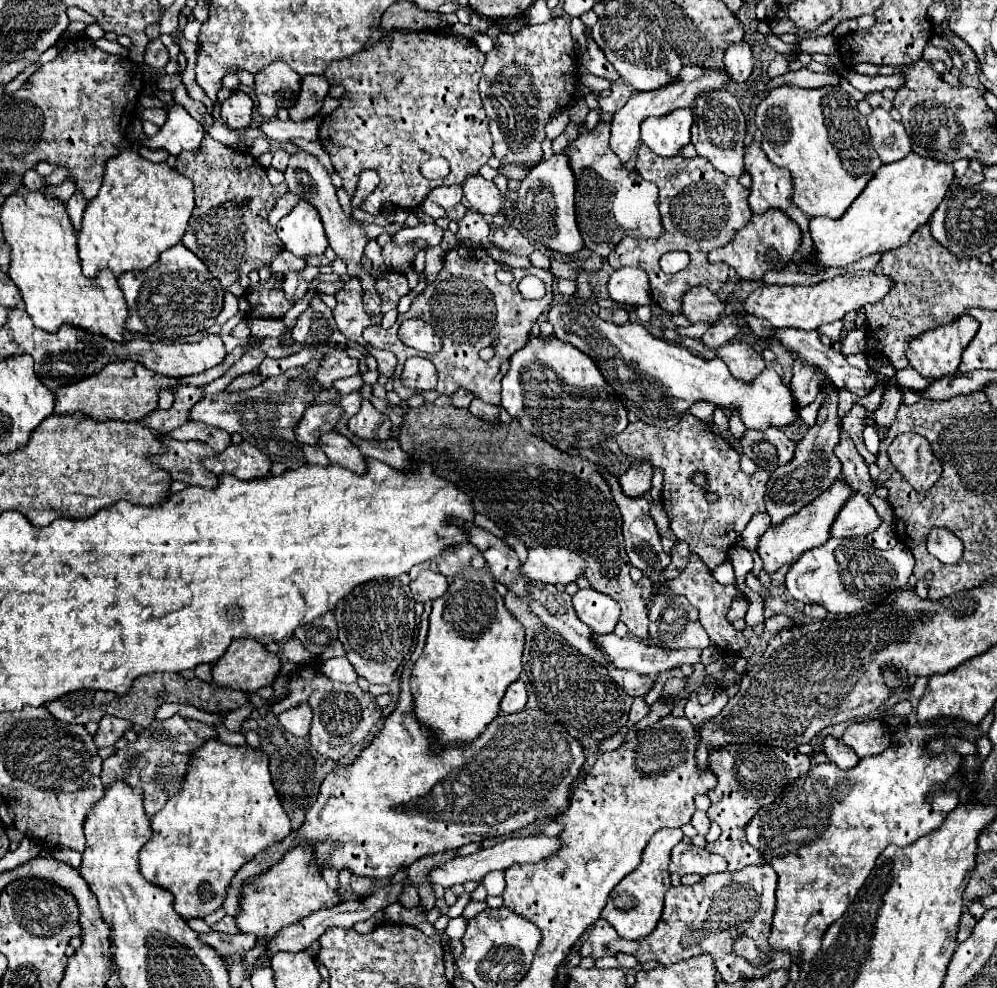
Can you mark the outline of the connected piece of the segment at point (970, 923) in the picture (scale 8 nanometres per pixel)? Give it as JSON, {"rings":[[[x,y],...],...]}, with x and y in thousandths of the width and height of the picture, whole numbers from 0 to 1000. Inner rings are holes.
{"rings":[[[967,923],[965,925],[965,931],[963,931],[963,941],[961,941],[961,953],[967,953],[971,947],[973,947],[973,943],[975,943],[975,939],[977,939],[977,935],[979,935],[979,929],[973,925],[973,923]]]}

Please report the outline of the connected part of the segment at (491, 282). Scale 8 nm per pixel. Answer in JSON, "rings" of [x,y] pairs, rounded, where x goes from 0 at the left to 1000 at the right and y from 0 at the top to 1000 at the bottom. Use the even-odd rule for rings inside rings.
{"rings":[[[457,249],[457,251],[453,251],[453,253],[447,255],[447,259],[445,259],[445,269],[443,269],[441,277],[437,279],[437,283],[435,283],[433,287],[429,287],[429,289],[425,291],[425,296],[423,296],[421,300],[415,302],[411,314],[409,314],[407,318],[399,318],[395,330],[391,330],[391,332],[383,332],[383,328],[369,330],[369,332],[365,334],[365,344],[367,344],[367,348],[371,348],[371,350],[375,350],[375,352],[393,354],[393,356],[397,358],[397,362],[399,362],[399,372],[403,374],[403,372],[405,372],[405,366],[407,366],[411,360],[423,360],[423,356],[419,356],[419,354],[415,354],[415,352],[403,348],[401,342],[399,342],[399,332],[401,332],[401,328],[403,328],[405,324],[409,324],[409,322],[421,322],[421,324],[429,326],[429,328],[435,332],[437,340],[439,340],[439,342],[443,344],[443,348],[445,348],[441,356],[427,360],[427,362],[437,370],[437,374],[439,374],[439,391],[437,391],[435,395],[427,395],[427,397],[425,397],[425,403],[431,407],[431,405],[435,405],[435,403],[441,401],[441,399],[455,399],[459,393],[467,393],[467,395],[475,397],[479,403],[483,403],[483,405],[489,407],[489,409],[502,409],[502,385],[504,385],[502,368],[504,368],[506,364],[510,364],[518,354],[526,352],[526,348],[530,346],[530,336],[532,336],[532,332],[540,326],[540,322],[542,322],[542,320],[552,312],[552,308],[554,308],[554,287],[556,287],[556,279],[554,279],[552,273],[548,273],[548,271],[540,271],[540,269],[532,269],[532,271],[510,271],[510,269],[497,265],[497,263],[489,257],[489,253],[485,253],[485,251],[479,251],[479,249],[473,249],[473,251],[469,251],[469,249]],[[499,271],[508,271],[508,273],[514,275],[514,279],[516,279],[514,287],[504,287],[504,285],[497,283],[495,277],[497,277]],[[528,277],[536,277],[536,279],[540,279],[540,281],[546,283],[546,287],[548,287],[548,300],[546,300],[544,304],[528,304],[528,302],[524,302],[524,298],[520,296],[520,285],[522,285]],[[495,344],[499,344],[495,362],[489,364],[489,366],[481,364],[479,356],[481,356],[485,350],[491,350]]]}

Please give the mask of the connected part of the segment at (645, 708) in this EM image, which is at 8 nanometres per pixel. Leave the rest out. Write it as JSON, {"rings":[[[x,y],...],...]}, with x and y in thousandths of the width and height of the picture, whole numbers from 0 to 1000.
{"rings":[[[638,704],[638,706],[636,706],[636,711],[634,711],[634,717],[632,717],[632,735],[640,733],[646,725],[650,725],[650,723],[652,723],[652,719],[654,719],[654,715],[652,715],[652,713],[648,713],[648,706]]]}

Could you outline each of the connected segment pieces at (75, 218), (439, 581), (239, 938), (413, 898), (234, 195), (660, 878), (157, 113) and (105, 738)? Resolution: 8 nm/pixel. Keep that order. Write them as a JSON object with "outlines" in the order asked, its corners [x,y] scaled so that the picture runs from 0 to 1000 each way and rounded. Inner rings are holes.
{"outlines":[[[[80,194],[72,196],[70,202],[68,202],[68,215],[72,217],[72,227],[74,227],[76,235],[78,235],[78,231],[80,231],[80,223],[82,223],[84,211],[86,211],[86,200],[80,198]]],[[[425,577],[417,587],[411,589],[411,597],[417,609],[429,609],[441,605],[449,597],[449,587],[441,579]]],[[[215,941],[209,945],[199,945],[199,949],[207,955],[211,955],[223,970],[245,968],[257,955],[257,947],[225,945],[225,943],[215,943]]],[[[407,897],[405,903],[401,905],[401,913],[403,913],[405,917],[409,917],[409,919],[419,917],[419,903],[417,903],[417,899],[415,899],[415,897]]],[[[209,136],[201,154],[185,154],[179,158],[177,170],[193,182],[197,194],[197,211],[183,247],[209,269],[213,279],[229,291],[243,277],[271,269],[273,261],[285,253],[285,247],[277,239],[277,231],[269,227],[269,217],[277,202],[289,194],[287,184],[273,188],[257,160],[235,154]]],[[[662,840],[658,842],[650,856],[644,862],[644,872],[636,883],[632,883],[622,895],[612,903],[610,913],[604,921],[604,929],[610,931],[616,941],[628,949],[628,951],[644,951],[652,947],[658,941],[658,935],[662,933],[664,921],[666,921],[666,905],[672,899],[672,883],[670,883],[670,870],[672,860],[684,850],[684,840]]],[[[152,109],[152,111],[144,111],[144,113],[140,115],[140,119],[142,119],[142,121],[150,121],[150,123],[154,123],[156,128],[164,128],[166,121],[169,121],[169,113],[162,111],[162,109]]],[[[104,725],[98,733],[98,741],[94,743],[94,753],[98,757],[114,755],[130,735],[132,735],[130,729],[122,729],[116,725]]]]}

